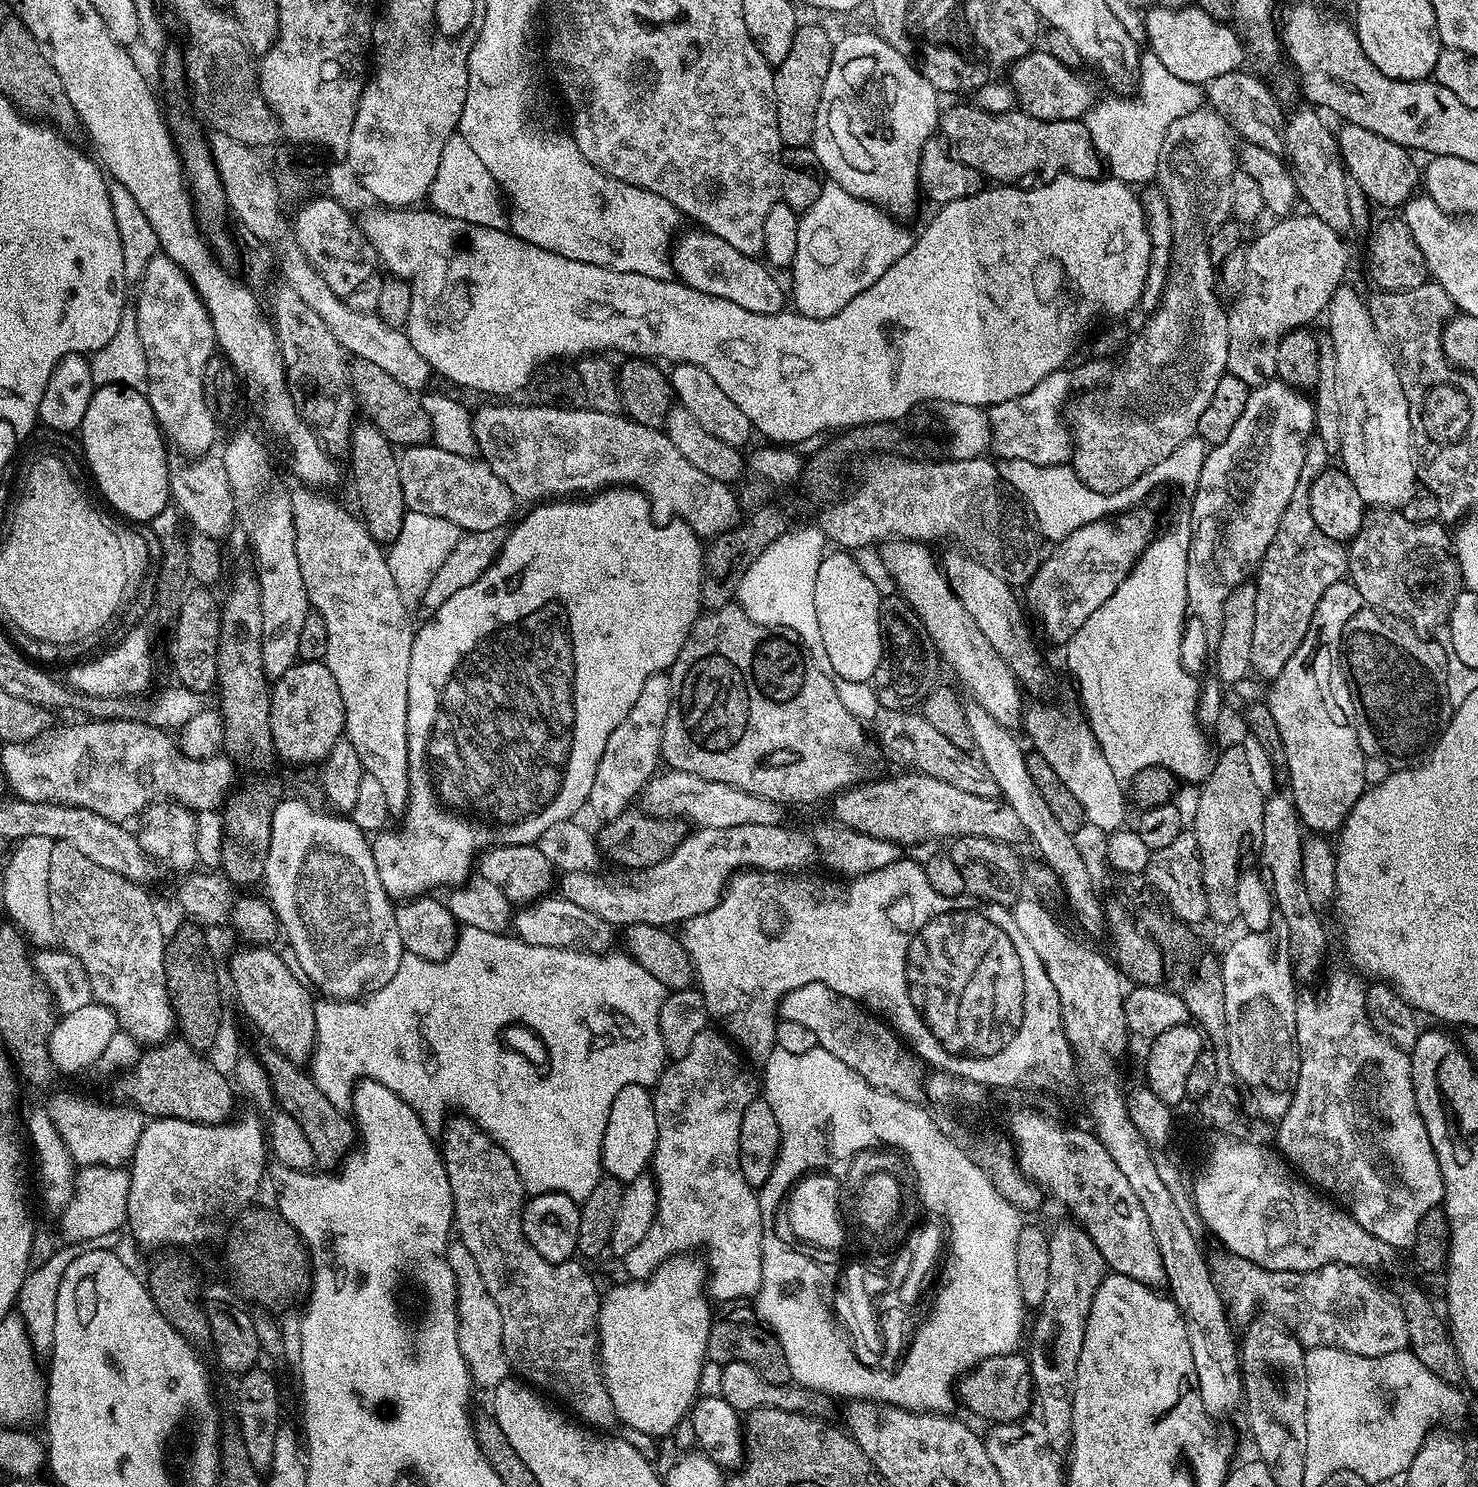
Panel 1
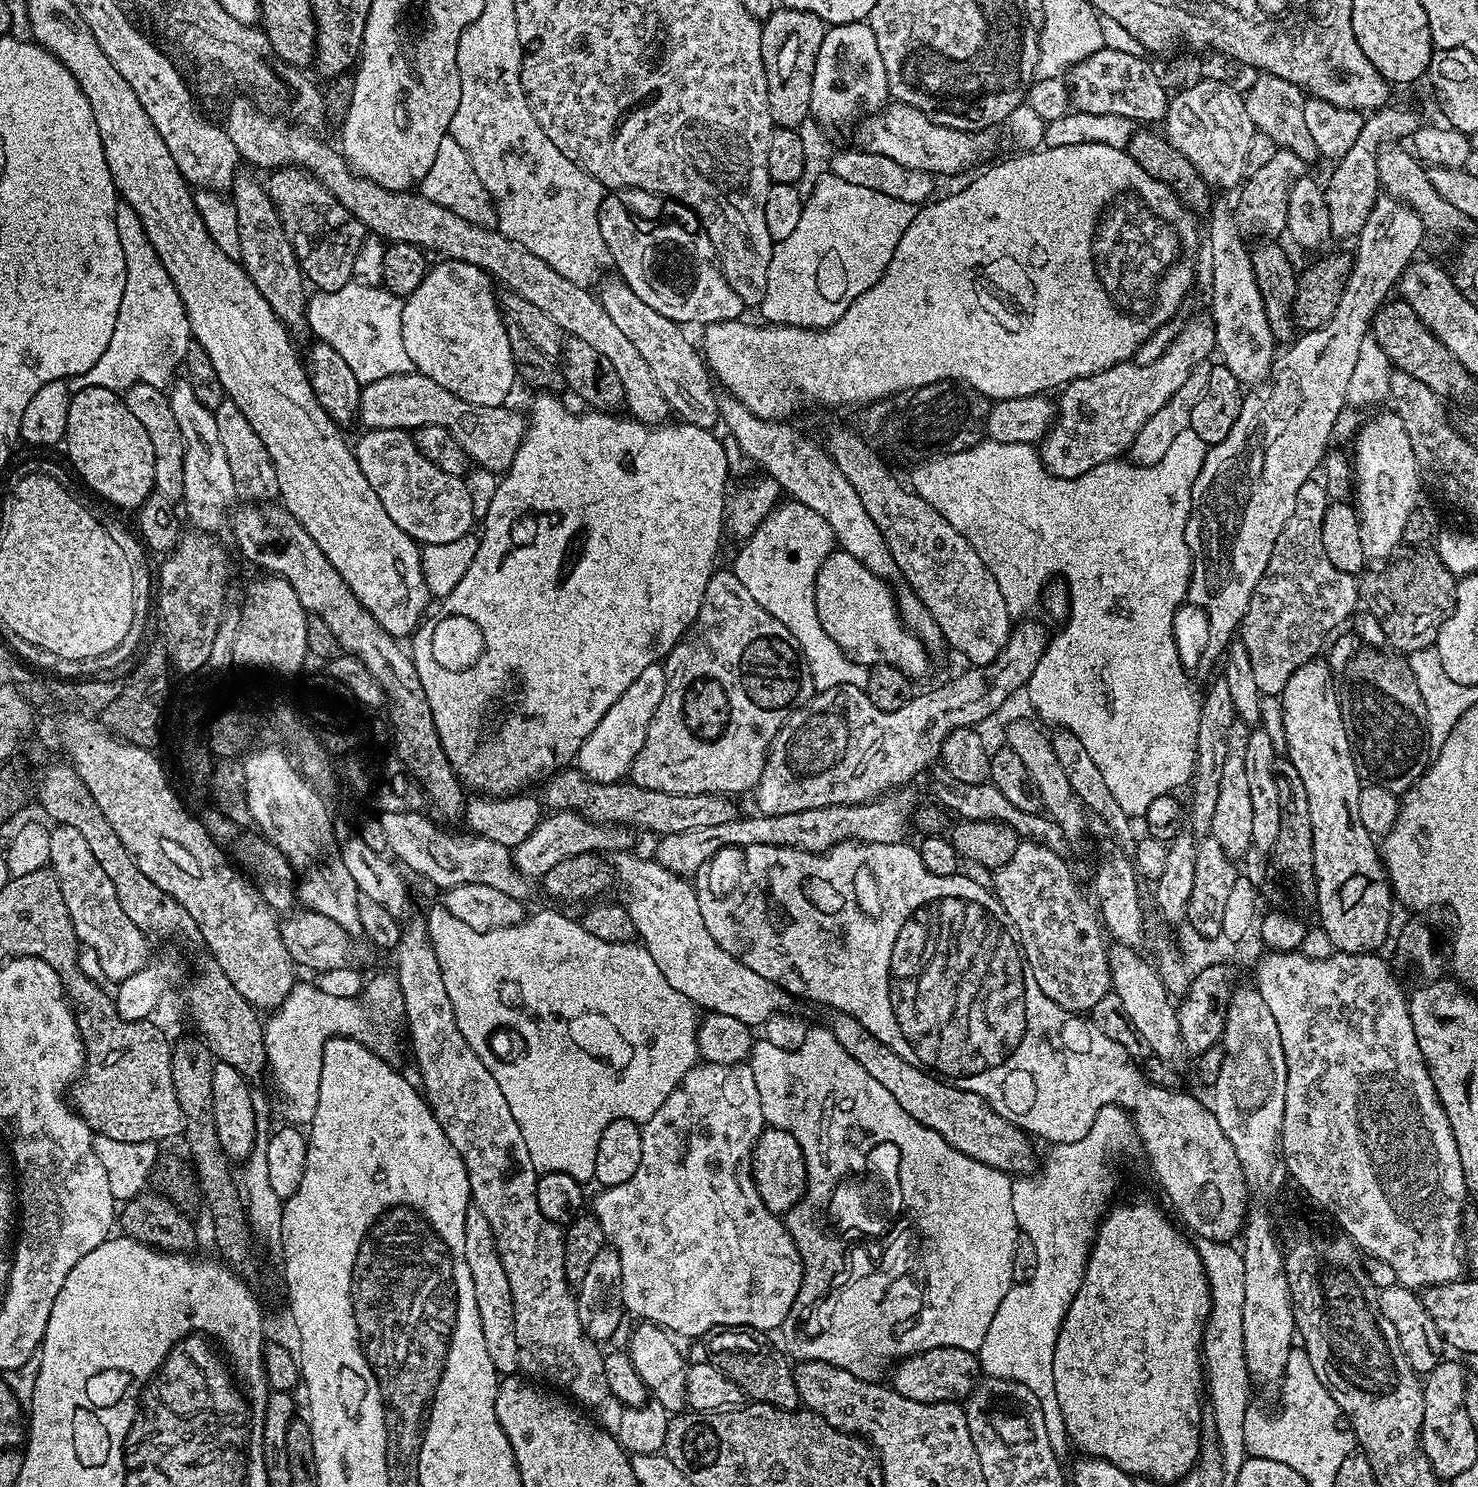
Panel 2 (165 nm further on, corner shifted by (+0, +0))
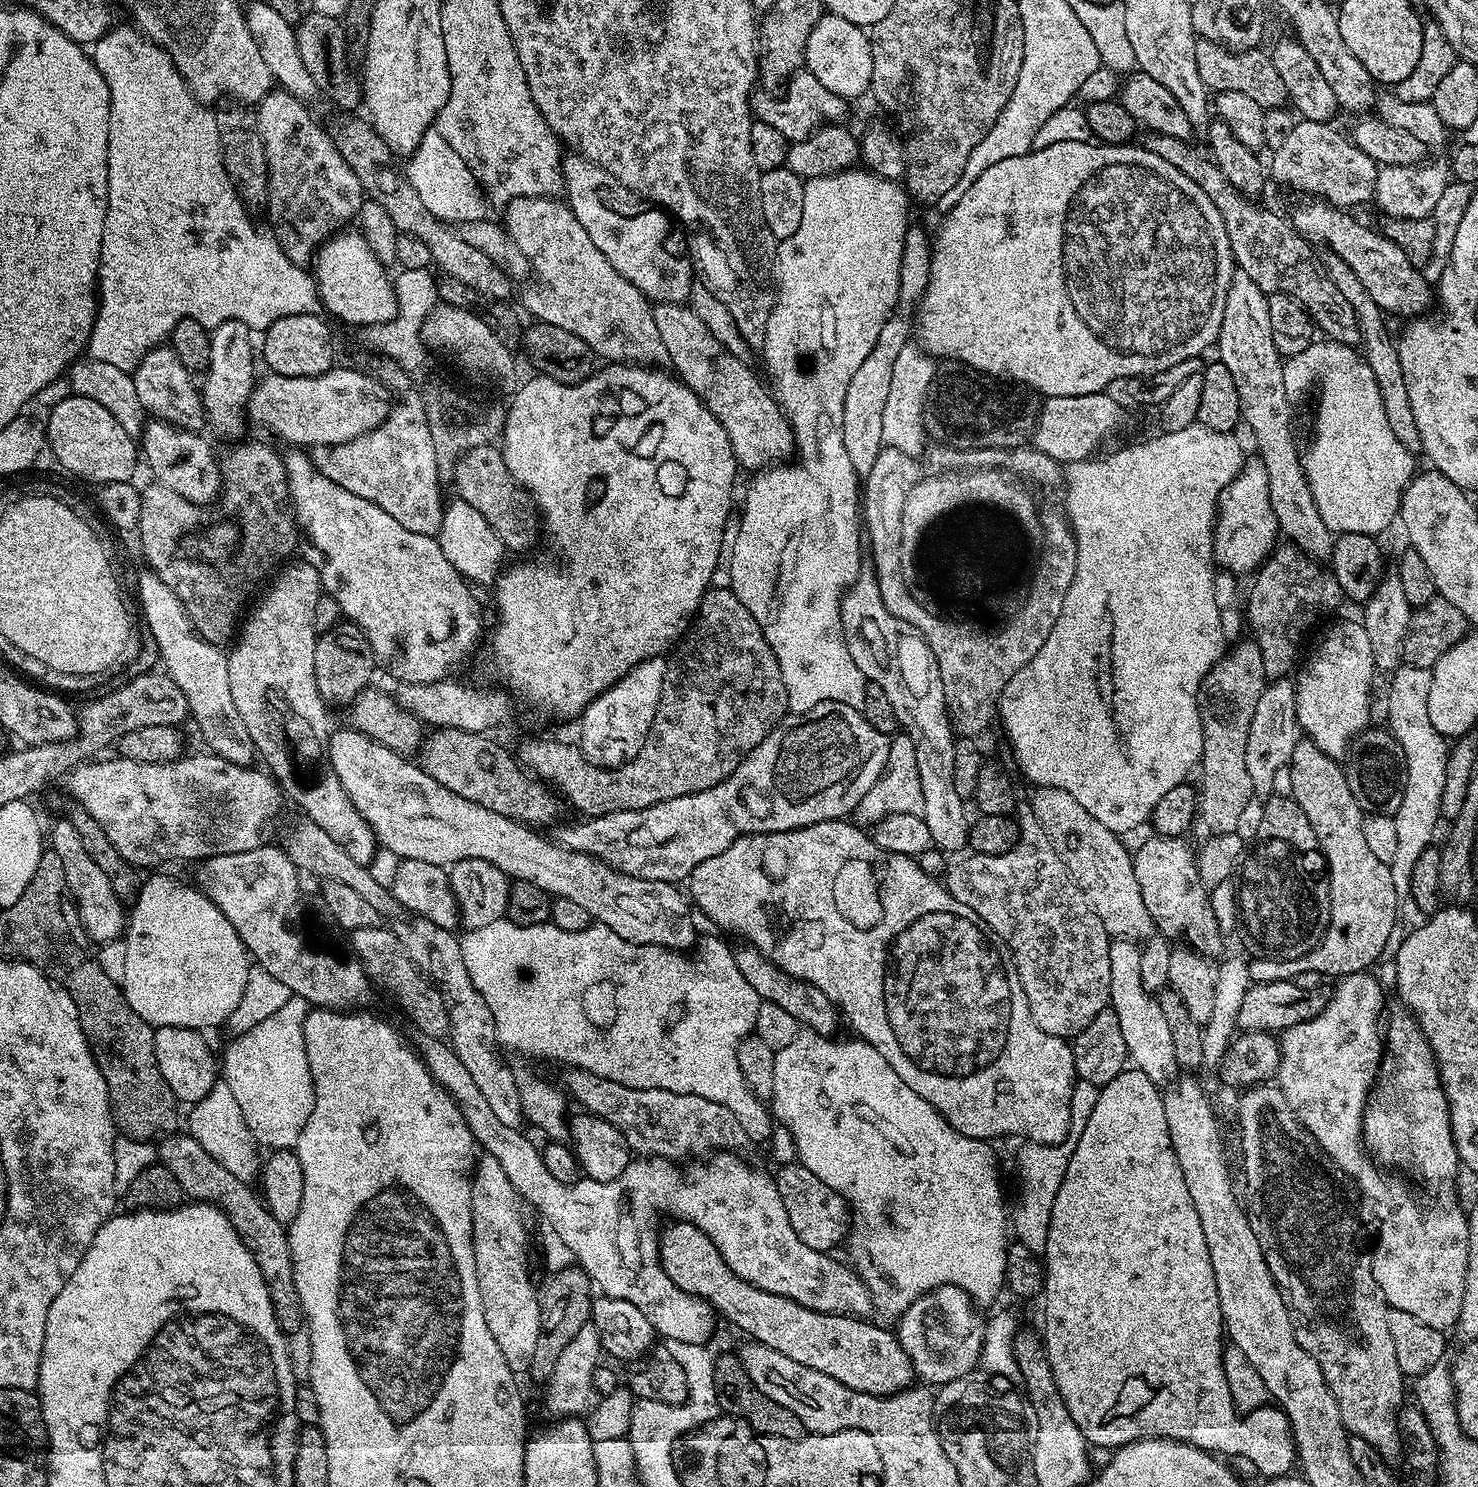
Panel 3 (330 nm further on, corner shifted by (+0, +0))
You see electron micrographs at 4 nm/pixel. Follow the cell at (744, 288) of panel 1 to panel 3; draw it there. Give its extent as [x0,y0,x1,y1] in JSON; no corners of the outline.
[562,155,694,304]

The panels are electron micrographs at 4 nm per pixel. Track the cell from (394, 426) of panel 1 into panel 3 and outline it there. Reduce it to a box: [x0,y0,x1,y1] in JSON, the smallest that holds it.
[450,443,542,553]

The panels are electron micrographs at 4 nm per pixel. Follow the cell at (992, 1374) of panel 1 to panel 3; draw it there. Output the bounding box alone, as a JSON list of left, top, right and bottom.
[659,1222,914,1396]

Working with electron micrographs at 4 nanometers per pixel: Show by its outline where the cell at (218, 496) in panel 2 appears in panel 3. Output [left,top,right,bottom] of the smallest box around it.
[132,346,206,430]

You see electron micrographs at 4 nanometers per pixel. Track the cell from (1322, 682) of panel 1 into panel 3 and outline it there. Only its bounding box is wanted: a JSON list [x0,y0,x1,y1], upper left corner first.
[1281,738,1396,980]

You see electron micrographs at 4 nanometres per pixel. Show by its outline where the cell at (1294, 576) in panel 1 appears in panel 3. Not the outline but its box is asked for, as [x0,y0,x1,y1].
[1246,546,1342,681]

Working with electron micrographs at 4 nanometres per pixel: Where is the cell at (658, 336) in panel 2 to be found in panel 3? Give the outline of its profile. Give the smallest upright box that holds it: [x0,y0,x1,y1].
[502,196,669,366]

